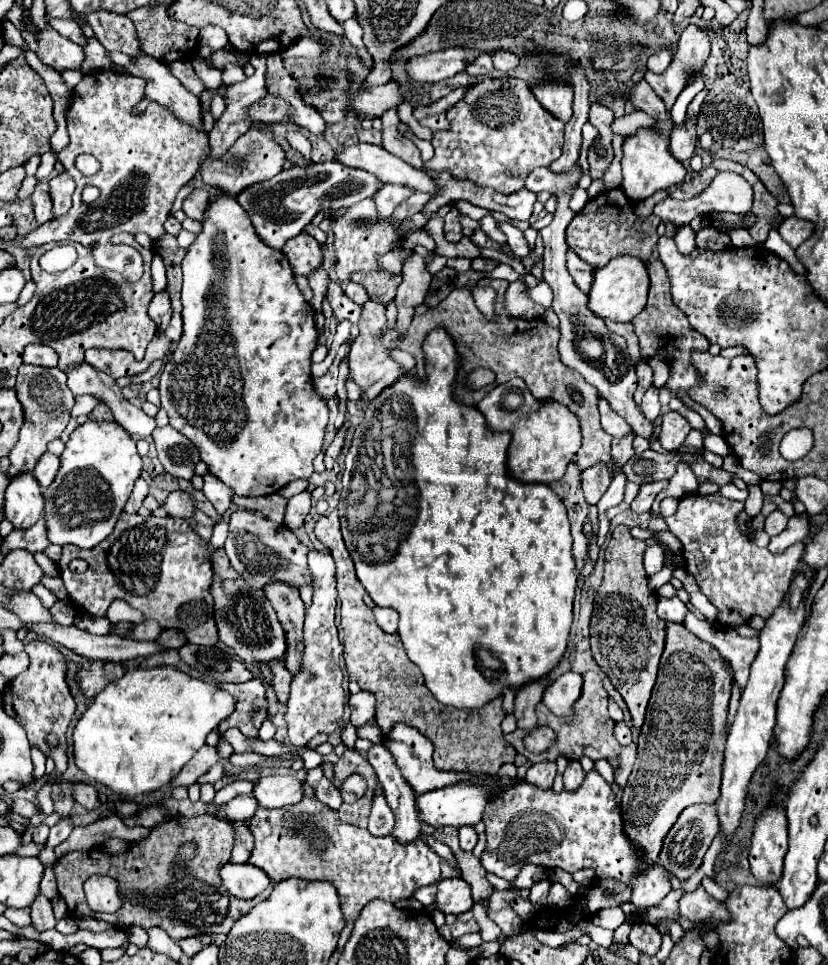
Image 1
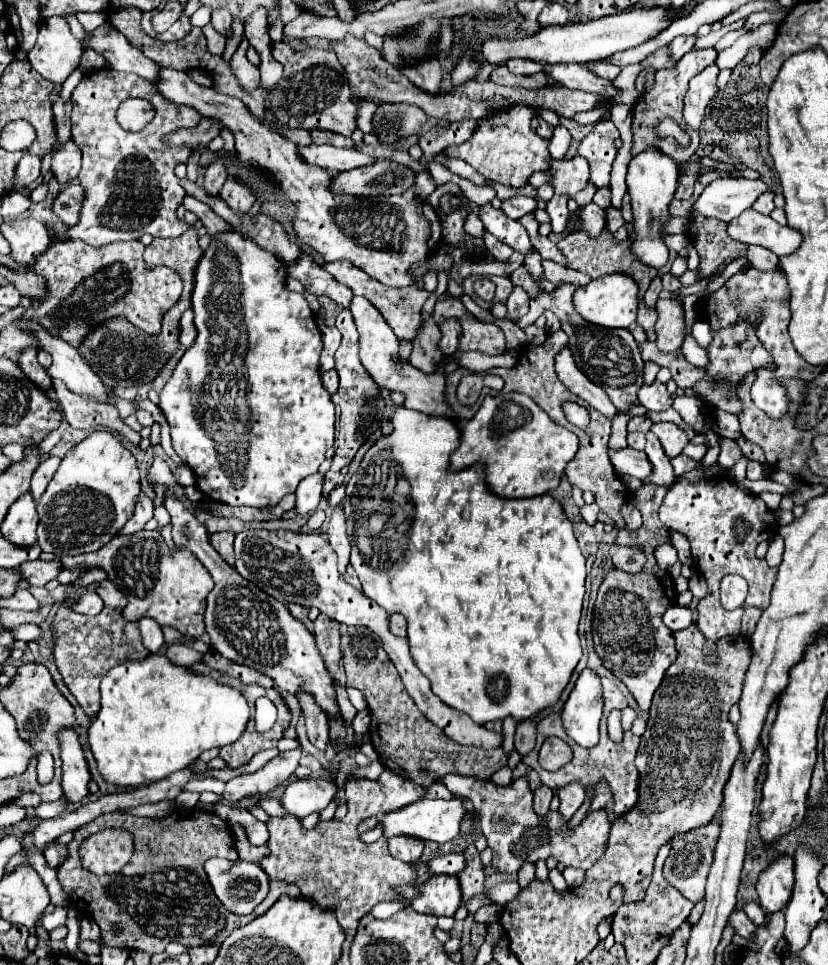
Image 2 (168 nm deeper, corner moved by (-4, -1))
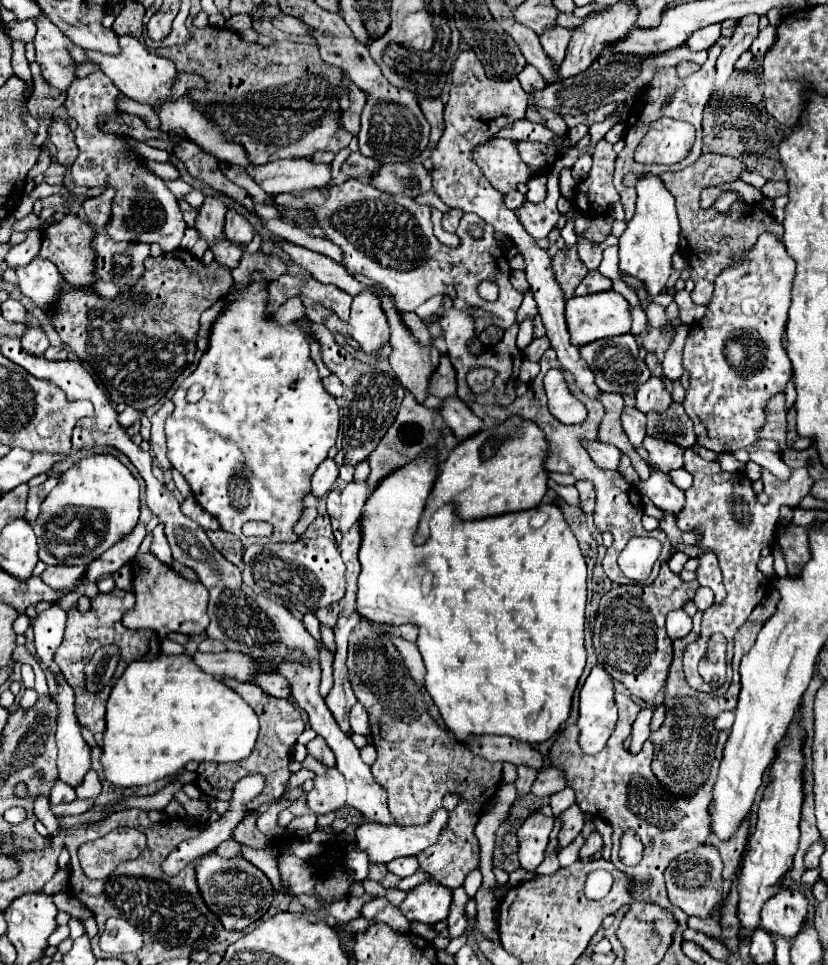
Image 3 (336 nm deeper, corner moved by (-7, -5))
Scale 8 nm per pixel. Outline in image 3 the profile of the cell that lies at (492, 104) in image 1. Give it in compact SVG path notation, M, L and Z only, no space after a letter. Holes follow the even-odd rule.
M490 139L472 151L472 159L502 195L514 191L518 183L528 183L532 177L532 167L522 161L518 141L514 139Z

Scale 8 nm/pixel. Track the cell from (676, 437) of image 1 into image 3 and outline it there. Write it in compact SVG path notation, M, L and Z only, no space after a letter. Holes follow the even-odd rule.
M646 437L644 447L650 453L650 465L658 467L664 473L670 473L672 469L682 467L682 457L684 457L684 447L676 445L670 439L660 439L660 437Z

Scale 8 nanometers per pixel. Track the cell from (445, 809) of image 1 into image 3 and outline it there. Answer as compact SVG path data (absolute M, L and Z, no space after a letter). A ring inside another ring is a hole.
M444 807L436 809L430 817L428 823L424 825L410 825L410 827L402 827L402 825L396 825L396 823L390 823L390 825L382 825L382 823L364 823L356 829L356 847L366 851L370 861L372 863L388 863L396 857L406 857L406 855L416 855L420 851L424 851L426 847L434 845L440 835L442 835L442 829L448 827L448 821L450 821L450 815Z

